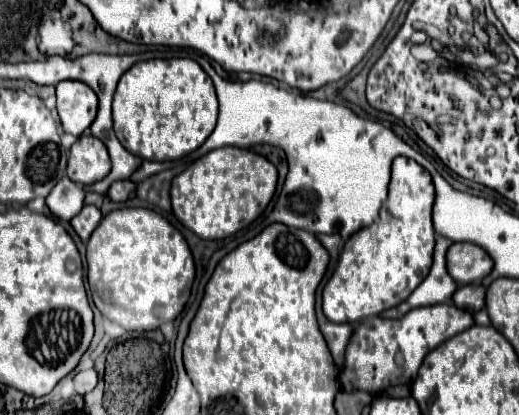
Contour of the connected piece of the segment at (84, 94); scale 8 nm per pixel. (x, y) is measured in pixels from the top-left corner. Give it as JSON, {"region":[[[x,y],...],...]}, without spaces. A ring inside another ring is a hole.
{"region":[[[61,81],[57,85],[57,113],[65,133],[79,137],[97,115],[97,95],[83,81]]]}

